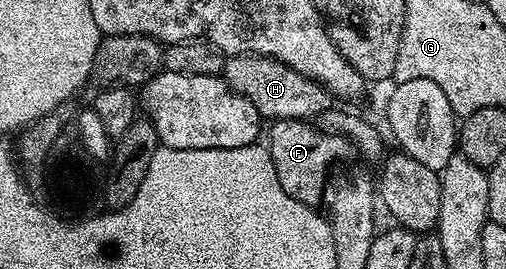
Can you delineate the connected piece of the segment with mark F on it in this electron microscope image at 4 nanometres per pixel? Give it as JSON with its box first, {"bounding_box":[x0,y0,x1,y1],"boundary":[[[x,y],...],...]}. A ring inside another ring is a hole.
{"bounding_box":[269,120,349,207],"boundary":[[[310,120],[276,121],[270,127],[269,148],[281,187],[285,187],[285,192],[293,195],[293,199],[312,207],[318,206],[324,200],[324,190],[328,187],[327,172],[331,169],[331,160],[349,148],[348,142],[342,136],[323,132]]]}

